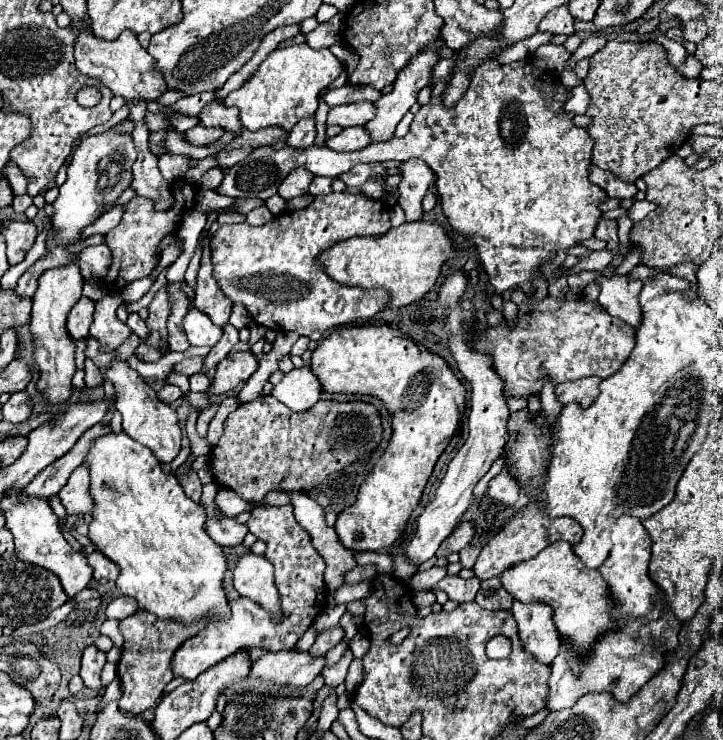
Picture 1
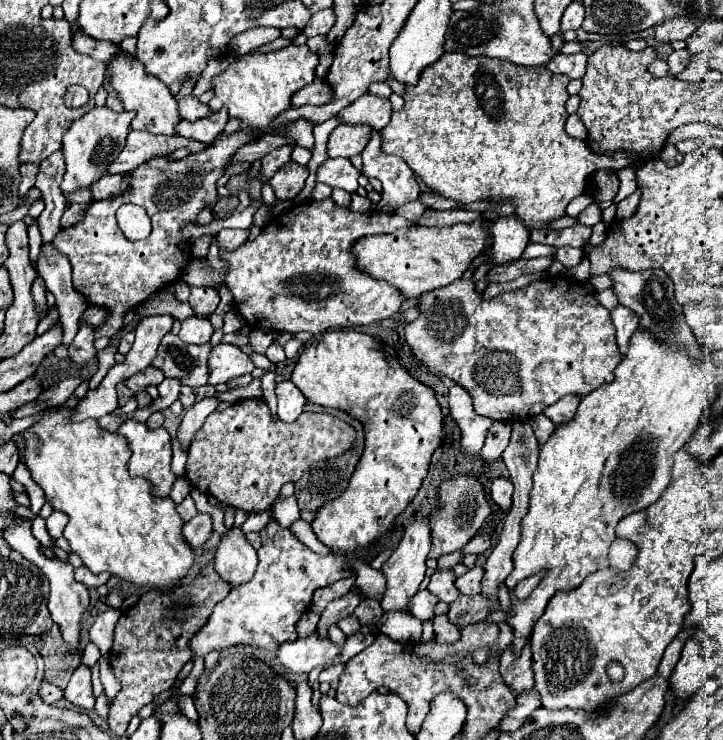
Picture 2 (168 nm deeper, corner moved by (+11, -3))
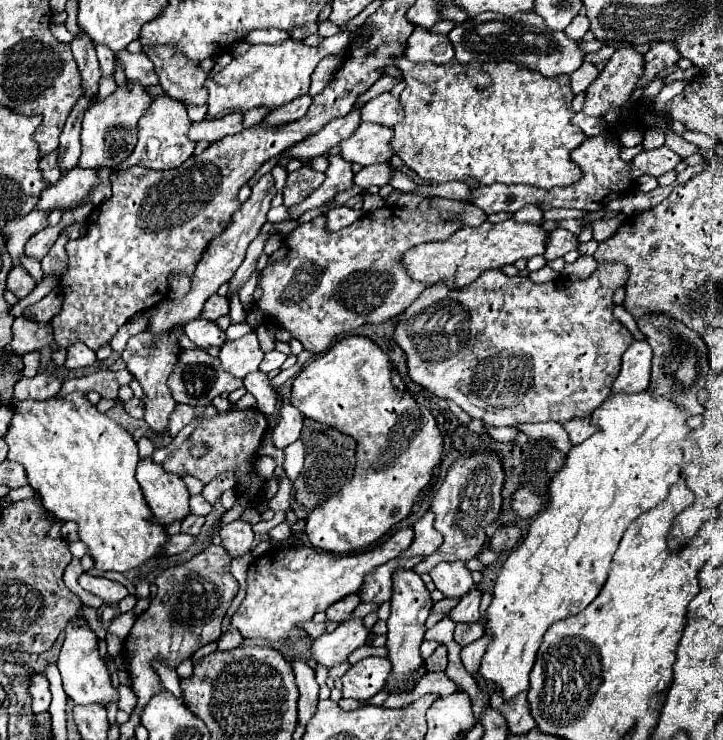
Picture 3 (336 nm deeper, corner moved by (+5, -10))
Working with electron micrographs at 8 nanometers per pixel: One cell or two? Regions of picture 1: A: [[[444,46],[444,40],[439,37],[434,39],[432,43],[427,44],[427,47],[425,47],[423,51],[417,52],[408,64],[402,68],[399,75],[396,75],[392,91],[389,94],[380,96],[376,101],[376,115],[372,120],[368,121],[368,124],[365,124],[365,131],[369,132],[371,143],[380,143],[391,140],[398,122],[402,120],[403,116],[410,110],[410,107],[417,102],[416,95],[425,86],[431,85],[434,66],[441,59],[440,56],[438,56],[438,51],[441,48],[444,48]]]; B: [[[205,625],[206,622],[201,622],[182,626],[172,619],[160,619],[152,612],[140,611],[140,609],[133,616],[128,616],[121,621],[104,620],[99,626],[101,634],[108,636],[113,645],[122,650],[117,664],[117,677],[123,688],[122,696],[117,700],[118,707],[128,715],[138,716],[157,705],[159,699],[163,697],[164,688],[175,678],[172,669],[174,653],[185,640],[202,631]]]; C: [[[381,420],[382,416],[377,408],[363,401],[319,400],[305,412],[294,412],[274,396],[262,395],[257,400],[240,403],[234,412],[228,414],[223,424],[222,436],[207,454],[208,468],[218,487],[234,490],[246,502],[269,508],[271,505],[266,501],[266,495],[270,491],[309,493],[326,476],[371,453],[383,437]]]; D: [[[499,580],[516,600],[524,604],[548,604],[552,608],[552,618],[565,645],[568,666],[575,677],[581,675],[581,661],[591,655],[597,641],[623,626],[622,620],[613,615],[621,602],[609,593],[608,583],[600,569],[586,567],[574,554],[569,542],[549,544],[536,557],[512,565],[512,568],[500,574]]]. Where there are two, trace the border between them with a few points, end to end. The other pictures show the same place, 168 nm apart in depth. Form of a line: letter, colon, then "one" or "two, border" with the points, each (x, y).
A: one
B: two, border (119, 621), (118, 629), (122, 635), (121, 648)
C: one
D: one

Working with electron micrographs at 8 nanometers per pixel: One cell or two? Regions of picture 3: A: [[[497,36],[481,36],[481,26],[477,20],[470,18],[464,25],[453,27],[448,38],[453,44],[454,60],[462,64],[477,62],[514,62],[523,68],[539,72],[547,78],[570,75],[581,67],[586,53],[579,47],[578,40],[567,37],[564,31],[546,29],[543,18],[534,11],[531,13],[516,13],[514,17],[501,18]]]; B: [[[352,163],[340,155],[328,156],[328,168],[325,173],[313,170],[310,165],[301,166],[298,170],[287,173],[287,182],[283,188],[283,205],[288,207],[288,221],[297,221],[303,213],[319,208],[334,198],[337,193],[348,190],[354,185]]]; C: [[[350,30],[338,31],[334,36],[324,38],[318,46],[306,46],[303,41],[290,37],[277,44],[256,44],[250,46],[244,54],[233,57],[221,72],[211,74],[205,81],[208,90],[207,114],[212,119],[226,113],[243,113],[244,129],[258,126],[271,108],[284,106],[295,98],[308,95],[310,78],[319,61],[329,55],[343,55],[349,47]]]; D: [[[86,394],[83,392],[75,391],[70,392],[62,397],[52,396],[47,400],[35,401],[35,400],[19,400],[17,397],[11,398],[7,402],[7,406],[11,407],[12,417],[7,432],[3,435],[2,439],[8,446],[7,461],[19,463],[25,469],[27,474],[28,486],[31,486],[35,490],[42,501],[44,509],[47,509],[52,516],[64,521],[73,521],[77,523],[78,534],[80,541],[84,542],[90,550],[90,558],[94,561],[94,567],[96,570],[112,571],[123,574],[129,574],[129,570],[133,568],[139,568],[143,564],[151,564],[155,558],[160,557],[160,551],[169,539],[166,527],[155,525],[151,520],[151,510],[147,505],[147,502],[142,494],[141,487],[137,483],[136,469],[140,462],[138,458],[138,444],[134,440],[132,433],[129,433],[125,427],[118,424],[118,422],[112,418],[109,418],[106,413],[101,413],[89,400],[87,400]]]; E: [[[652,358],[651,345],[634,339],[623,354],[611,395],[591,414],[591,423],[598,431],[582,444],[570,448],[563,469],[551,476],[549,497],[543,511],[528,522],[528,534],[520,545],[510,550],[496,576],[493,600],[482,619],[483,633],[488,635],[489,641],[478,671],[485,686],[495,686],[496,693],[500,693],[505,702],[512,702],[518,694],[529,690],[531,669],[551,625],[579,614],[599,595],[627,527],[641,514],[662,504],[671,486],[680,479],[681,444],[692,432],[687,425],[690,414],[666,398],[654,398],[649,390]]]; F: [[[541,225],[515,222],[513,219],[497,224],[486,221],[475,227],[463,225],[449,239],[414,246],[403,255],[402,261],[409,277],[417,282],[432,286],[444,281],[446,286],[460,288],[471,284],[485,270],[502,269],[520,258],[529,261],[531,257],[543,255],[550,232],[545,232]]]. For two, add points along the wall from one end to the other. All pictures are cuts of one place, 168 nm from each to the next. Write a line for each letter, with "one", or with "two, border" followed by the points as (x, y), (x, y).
A: one
B: two, border (324, 173), (324, 179), (318, 187), (295, 205), (288, 207)
C: two, border (270, 108), (259, 105), (250, 107), (243, 113)
D: one
E: two, border (648, 389), (637, 393), (617, 392), (611, 395)
F: one

